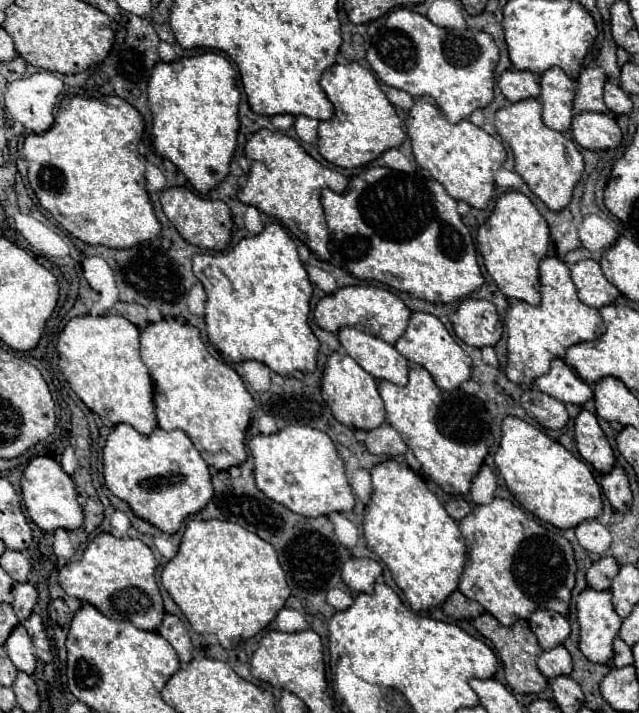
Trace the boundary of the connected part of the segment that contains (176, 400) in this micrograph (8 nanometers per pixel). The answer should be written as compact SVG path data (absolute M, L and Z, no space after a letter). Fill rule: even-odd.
M163 319L159 323L151 323L141 331L141 359L149 367L153 383L155 383L155 409L157 409L157 423L165 431L185 431L193 445L197 447L199 455L205 459L207 465L215 467L217 471L227 471L235 465L241 465L247 459L245 453L245 431L251 421L253 413L253 397L249 395L243 379L225 365L223 361L217 361L207 347L201 341L199 329L191 325L181 325L171 319Z

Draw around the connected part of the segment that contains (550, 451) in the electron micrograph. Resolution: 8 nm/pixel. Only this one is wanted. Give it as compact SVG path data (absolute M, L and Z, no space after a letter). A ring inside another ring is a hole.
M507 417L501 429L503 435L495 453L495 465L505 479L507 489L523 509L557 529L577 527L581 521L595 519L603 513L599 485L581 459L517 417Z

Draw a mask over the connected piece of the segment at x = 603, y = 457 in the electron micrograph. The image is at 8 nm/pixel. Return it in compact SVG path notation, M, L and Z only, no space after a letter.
M581 411L575 419L575 443L579 455L593 465L599 473L609 473L615 467L613 449L607 443L605 433L597 425L597 419L589 411Z

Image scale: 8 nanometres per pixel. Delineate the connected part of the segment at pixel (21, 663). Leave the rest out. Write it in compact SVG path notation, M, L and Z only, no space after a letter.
M19 623L13 627L11 635L5 641L5 649L9 653L9 659L13 661L13 665L25 673L33 673L37 659L33 655L33 643L25 631L25 627Z

